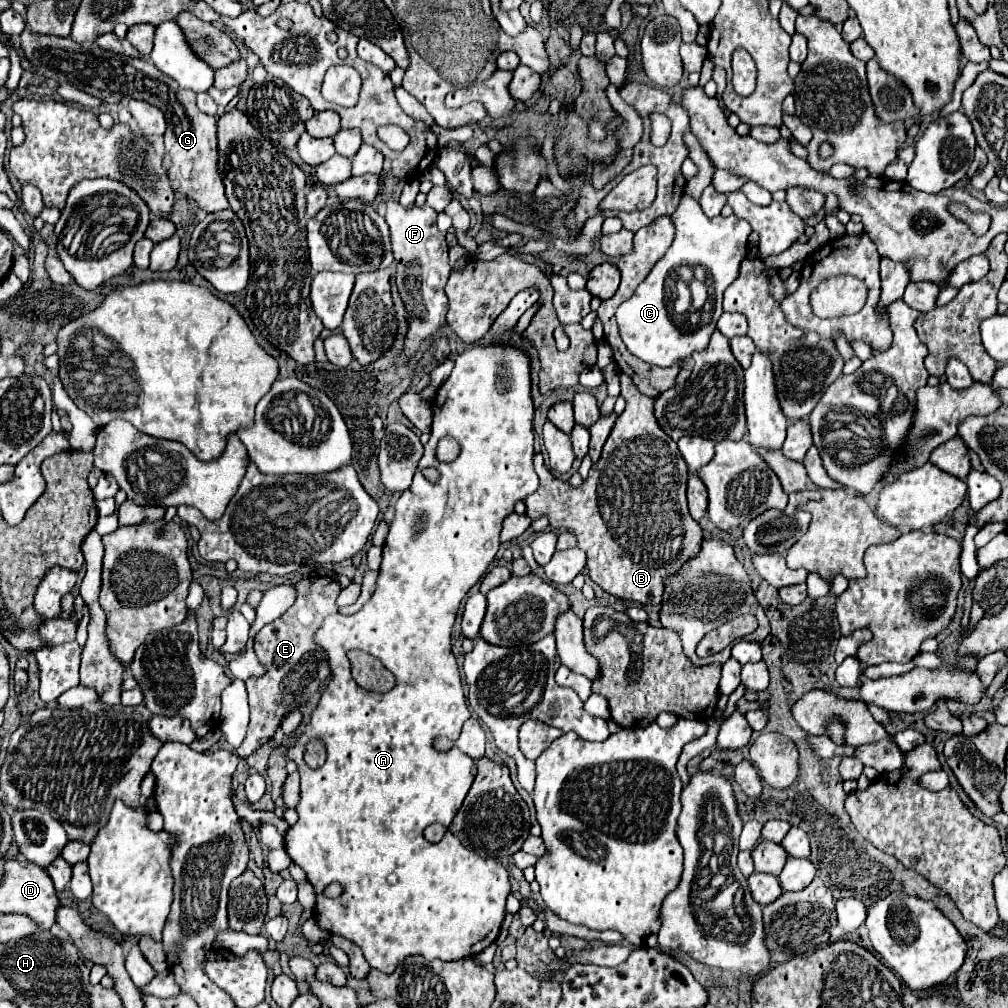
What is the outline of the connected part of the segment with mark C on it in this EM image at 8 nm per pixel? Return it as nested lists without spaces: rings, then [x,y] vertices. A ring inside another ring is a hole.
[[[684,194],[680,198],[680,204],[676,212],[670,216],[676,234],[672,240],[672,246],[668,252],[656,262],[648,278],[642,282],[642,286],[636,288],[636,292],[618,306],[616,310],[616,322],[620,328],[620,336],[626,344],[626,348],[640,360],[652,362],[654,366],[668,368],[678,360],[686,360],[696,350],[704,350],[708,346],[708,340],[712,332],[716,330],[716,322],[722,316],[722,296],[724,290],[738,278],[740,262],[746,258],[748,250],[748,236],[752,232],[750,224],[746,220],[736,218],[734,214],[724,218],[708,218],[700,204]],[[680,266],[704,266],[708,276],[714,284],[714,298],[704,304],[704,308],[696,314],[700,314],[700,320],[678,320],[674,318],[674,300],[678,298],[676,282],[678,282],[678,268]]]

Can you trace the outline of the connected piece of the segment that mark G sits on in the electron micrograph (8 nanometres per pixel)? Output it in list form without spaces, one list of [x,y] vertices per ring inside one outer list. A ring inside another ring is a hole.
[[[28,30],[20,34],[20,46],[30,64],[34,66],[34,70],[44,78],[52,78],[56,82],[68,80],[78,90],[96,96],[108,104],[134,98],[158,106],[168,120],[166,154],[172,160],[168,174],[172,180],[178,180],[178,192],[194,200],[198,208],[208,214],[228,208],[228,200],[224,196],[224,184],[216,166],[218,164],[216,120],[198,110],[196,94],[192,94],[192,90],[182,90],[150,60],[114,54],[110,50],[96,46],[94,42],[76,44],[72,38],[46,36]]]

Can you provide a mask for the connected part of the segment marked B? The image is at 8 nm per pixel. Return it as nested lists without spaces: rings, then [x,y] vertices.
[[[620,374],[620,386],[622,396],[626,398],[626,410],[618,416],[612,434],[602,448],[602,456],[596,464],[592,464],[588,478],[582,482],[582,486],[572,488],[570,482],[554,478],[542,462],[542,454],[536,454],[534,470],[540,478],[540,486],[524,500],[528,508],[526,514],[532,520],[544,514],[550,518],[550,526],[564,530],[570,528],[578,538],[578,548],[586,552],[590,580],[596,582],[602,590],[640,604],[660,604],[664,578],[676,574],[676,570],[680,570],[680,566],[688,558],[692,558],[696,550],[700,550],[700,542],[704,536],[702,528],[698,526],[698,522],[692,520],[686,506],[686,462],[678,452],[676,442],[660,430],[652,414],[652,398],[640,394],[626,374]]]

